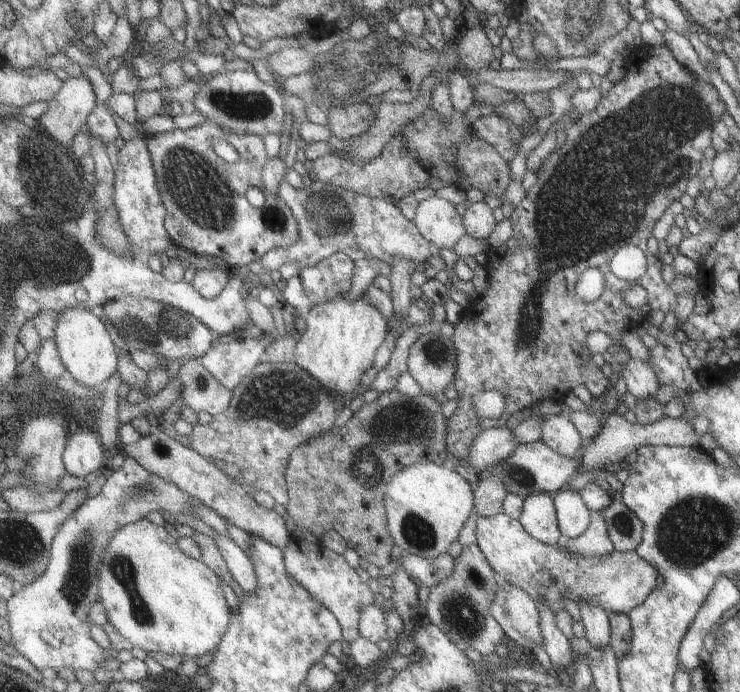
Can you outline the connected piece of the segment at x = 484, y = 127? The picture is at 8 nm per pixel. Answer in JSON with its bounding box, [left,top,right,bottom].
[472,114,518,163]

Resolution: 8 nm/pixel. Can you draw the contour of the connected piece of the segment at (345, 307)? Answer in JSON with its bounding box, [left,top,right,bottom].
[293,295,389,395]

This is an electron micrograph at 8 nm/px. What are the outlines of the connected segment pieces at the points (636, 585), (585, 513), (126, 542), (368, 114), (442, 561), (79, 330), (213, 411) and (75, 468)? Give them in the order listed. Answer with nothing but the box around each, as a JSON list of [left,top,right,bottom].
[[476,513,660,614],[553,487,591,540],[99,519,232,658],[326,102,378,140],[400,552,455,588],[55,308,119,386],[181,357,235,418],[65,429,105,477]]

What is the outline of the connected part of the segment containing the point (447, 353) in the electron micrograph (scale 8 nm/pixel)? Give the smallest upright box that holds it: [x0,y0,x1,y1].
[407,334,455,395]

